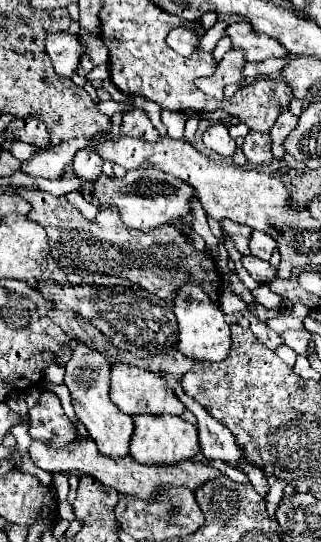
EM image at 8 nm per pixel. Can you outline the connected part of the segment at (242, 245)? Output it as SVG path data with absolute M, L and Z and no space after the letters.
M223 220L221 222L221 228L233 238L237 250L247 256L249 254L249 238L251 238L251 228L249 226L241 226L237 222L231 222L231 220Z

